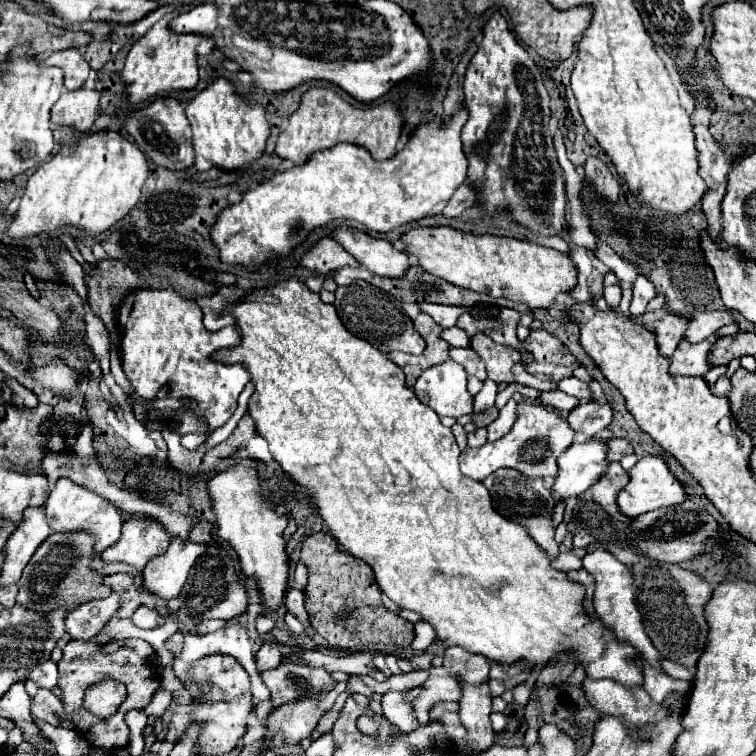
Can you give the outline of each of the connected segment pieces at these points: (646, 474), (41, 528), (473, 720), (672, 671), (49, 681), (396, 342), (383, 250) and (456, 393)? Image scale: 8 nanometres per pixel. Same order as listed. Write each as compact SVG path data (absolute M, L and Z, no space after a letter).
M647 455L643 459L639 459L639 463L629 471L629 477L631 477L629 485L617 497L621 513L627 515L629 519L635 519L643 513L649 513L649 511L655 511L655 509L661 509L661 507L679 505L679 503L689 499L683 483L679 483L673 477L673 473L669 471L665 459L659 457L659 455Z
M27 507L23 521L17 525L5 545L5 569L1 571L1 587L17 583L35 549L51 535L45 507Z
M461 683L459 717L469 731L469 749L485 751L493 745L495 733L491 729L491 693L489 685L469 685Z
M662 658L660 663L664 672L672 678L686 680L689 682L694 681L694 672L688 668L678 665L675 662L665 658Z
M45 661L37 665L37 669L33 669L33 673L29 673L27 679L33 679L39 687L55 689L57 687L57 663Z
M355 281L347 287L337 287L335 309L337 309L337 315L341 317L343 325L355 337L369 341L375 349L379 349L383 353L385 353L385 349L397 349L403 353L419 355L425 349L423 337L413 329L413 321L405 315L401 303L395 297L391 297L389 293L369 285L367 281Z
M337 227L331 237L375 275L401 277L409 267L407 253L397 251L387 239L371 237L365 231L343 227Z
M451 359L429 367L417 379L413 391L439 417L451 415L457 419L473 411L473 395L467 391L467 371Z

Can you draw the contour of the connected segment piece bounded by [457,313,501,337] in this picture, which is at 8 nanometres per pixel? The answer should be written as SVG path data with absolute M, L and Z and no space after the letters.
M463 313L457 321L457 327L465 329L469 333L469 337L475 337L477 333L485 333L487 329L499 329L501 321L499 319L475 319L469 313Z

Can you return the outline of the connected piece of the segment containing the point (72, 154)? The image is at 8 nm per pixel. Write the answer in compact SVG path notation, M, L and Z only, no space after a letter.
M97 131L97 133L83 133L75 135L75 139L61 145L59 153L53 155L51 161L43 163L29 179L25 187L25 195L21 199L21 205L15 213L15 221L9 227L9 235L15 239L27 237L27 235L47 235L47 237L59 237L61 227L81 227L89 231L91 235L99 235L105 229L109 229L113 223L123 219L139 201L141 187L145 179L149 177L149 161L141 149L125 139L117 131Z

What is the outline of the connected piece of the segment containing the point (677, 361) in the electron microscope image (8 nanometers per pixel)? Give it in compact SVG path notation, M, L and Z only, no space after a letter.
M711 335L709 339L701 341L701 343L689 343L689 341L681 341L681 345L677 347L677 351L671 357L671 373L673 375L697 375L703 377L709 369L709 351L715 345L715 341L719 339L719 335Z

